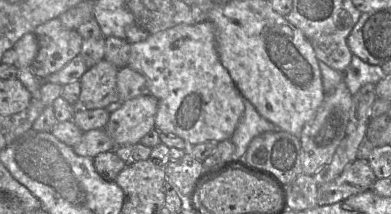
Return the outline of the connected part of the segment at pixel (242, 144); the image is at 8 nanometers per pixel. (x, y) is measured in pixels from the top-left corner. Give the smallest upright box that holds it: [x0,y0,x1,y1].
[231,98,278,156]

